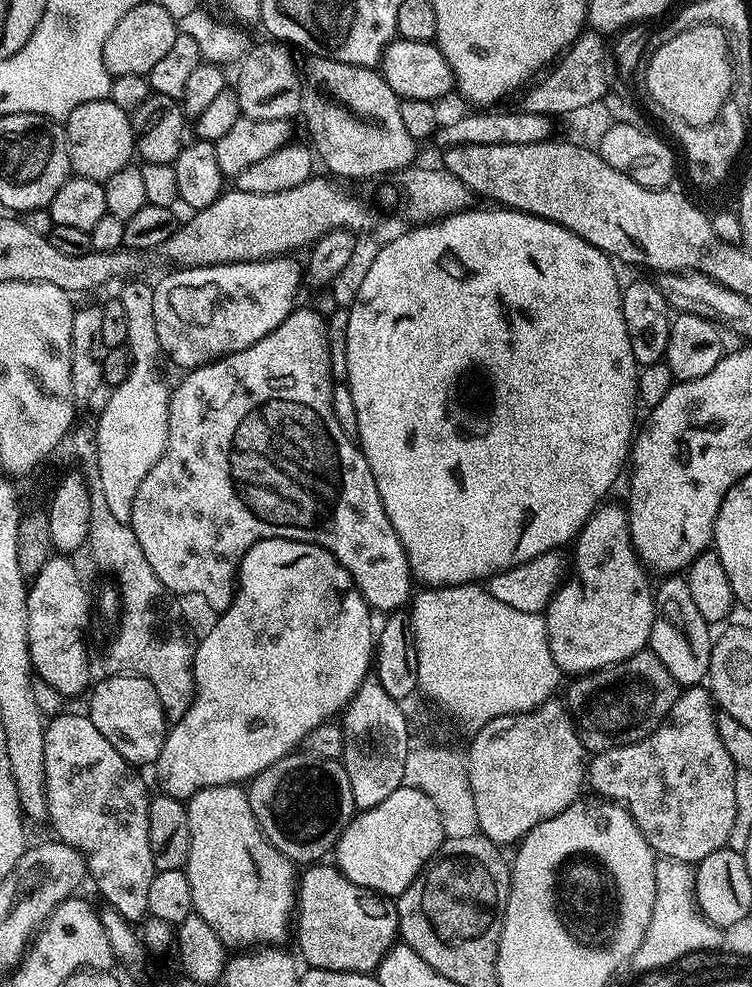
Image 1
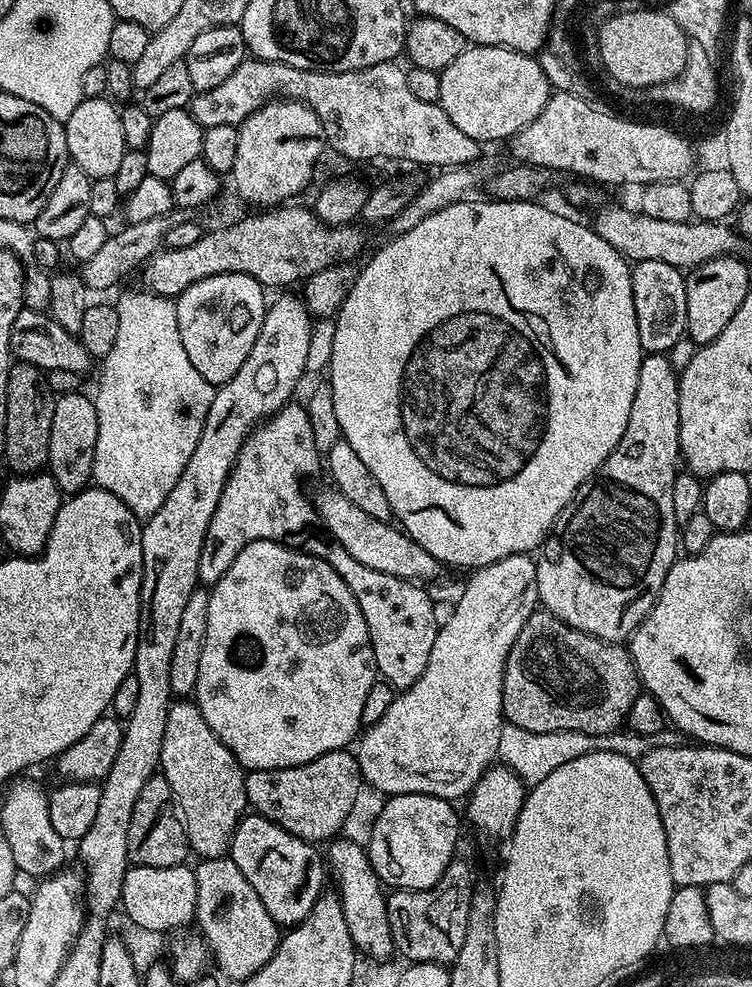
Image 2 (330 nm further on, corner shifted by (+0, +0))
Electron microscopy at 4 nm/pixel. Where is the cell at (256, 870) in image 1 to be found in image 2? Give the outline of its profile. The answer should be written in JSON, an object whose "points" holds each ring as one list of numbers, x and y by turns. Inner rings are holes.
{"points":[[188,698,177,699,168,711,166,735,162,738,159,771,170,782,176,795,176,806,188,835,188,846,197,857,209,860,225,855,231,849,232,835,240,817,249,807,246,798,245,769,226,746,206,726,202,710]]}

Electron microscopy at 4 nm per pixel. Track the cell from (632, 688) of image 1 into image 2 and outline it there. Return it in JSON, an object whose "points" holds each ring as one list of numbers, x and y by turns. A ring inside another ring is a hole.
{"points":[[537,610,522,626,522,634,514,642,506,658,502,710,507,723,533,731,550,734,552,731,581,731,582,734,606,735,617,731,627,721,634,698,642,694,640,676,627,647,620,642,600,640,585,632,569,628,550,613]]}

